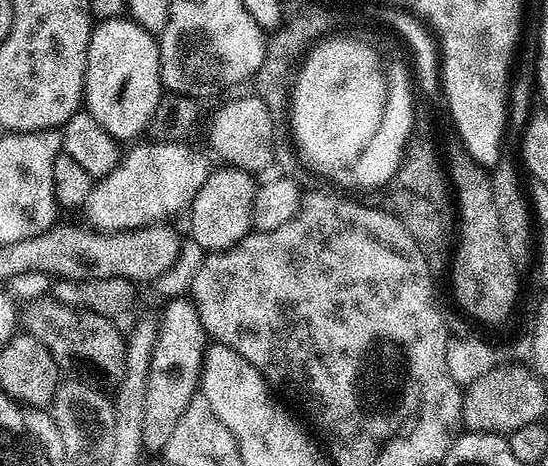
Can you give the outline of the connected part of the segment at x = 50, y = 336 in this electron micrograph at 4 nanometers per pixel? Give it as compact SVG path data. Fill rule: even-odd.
M50 294L27 302L23 309L22 327L57 358L62 357L64 352L65 355L76 356L87 364L95 363L96 370L103 376L118 378L125 374L128 341L124 334L122 336L119 333L119 328L115 325L118 323L112 317L93 314L83 308L70 308L57 302Z

